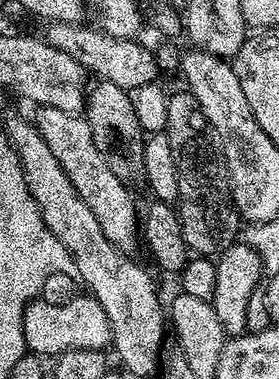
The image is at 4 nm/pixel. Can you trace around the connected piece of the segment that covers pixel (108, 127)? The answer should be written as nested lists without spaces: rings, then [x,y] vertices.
[[[96,79],[86,93],[85,118],[89,122],[89,130],[93,130],[93,142],[97,142],[97,150],[105,153],[109,170],[117,174],[121,183],[128,186],[144,183],[145,162],[143,161],[143,141],[145,133],[137,122],[135,101],[129,92],[113,82]]]

